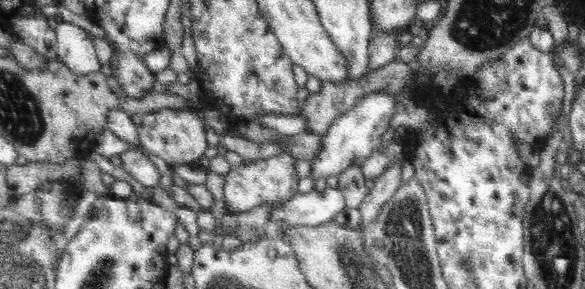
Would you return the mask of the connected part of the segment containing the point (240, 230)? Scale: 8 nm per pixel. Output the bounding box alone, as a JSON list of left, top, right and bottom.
[215,201,285,243]

